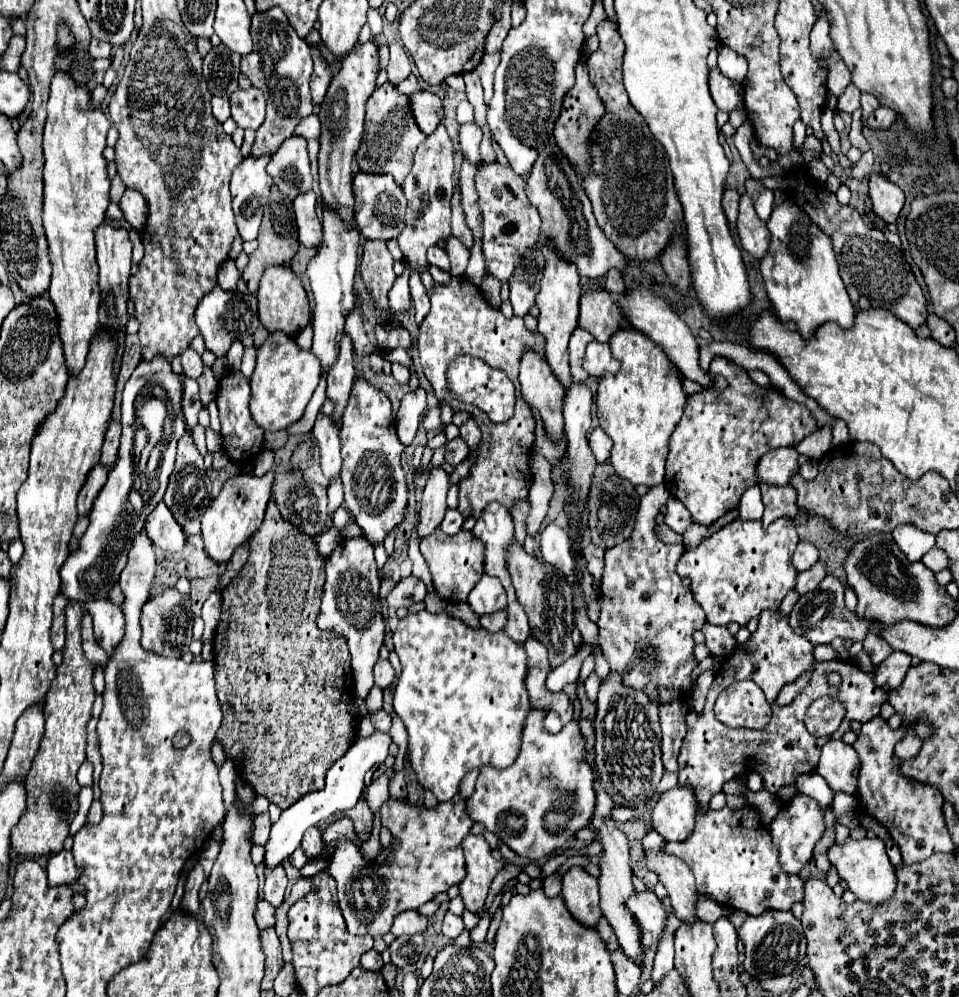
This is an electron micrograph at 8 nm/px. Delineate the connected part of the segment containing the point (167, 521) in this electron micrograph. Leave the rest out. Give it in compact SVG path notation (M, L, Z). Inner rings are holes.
M160 501L154 511L146 517L144 533L150 537L150 541L164 549L164 551L182 551L186 543L186 535L182 533L182 527L172 517L170 509L164 501Z

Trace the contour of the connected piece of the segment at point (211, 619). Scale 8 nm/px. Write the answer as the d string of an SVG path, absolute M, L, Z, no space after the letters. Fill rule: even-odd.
M214 591L208 601L202 607L202 619L204 619L204 635L202 641L208 643L212 641L212 635L216 631L218 619L220 619L220 591Z

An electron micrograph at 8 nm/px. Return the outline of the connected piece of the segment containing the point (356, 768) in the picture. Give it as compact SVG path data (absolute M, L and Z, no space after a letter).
M374 731L370 737L356 739L352 743L352 747L346 751L346 755L342 755L338 761L334 761L334 765L328 769L326 787L322 791L308 793L306 797L302 797L292 807L288 807L288 809L284 809L280 813L280 819L272 825L270 837L268 837L266 845L264 845L264 849L266 849L264 865L268 869L272 869L274 865L280 865L296 847L300 847L302 835L304 835L304 831L308 827L318 825L322 819L330 817L332 813L336 813L340 809L354 807L358 797L360 797L360 793L364 791L364 775L366 775L366 771L370 771L374 765L382 765L384 763L390 743L392 743L390 735L382 733L382 731Z

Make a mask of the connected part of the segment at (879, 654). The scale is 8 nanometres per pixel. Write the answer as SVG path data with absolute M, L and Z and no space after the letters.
M872 627L870 633L868 633L866 639L864 639L864 651L868 653L872 665L876 665L876 667L892 653L890 645L888 645L878 633L880 633L880 629L878 629L878 627Z

